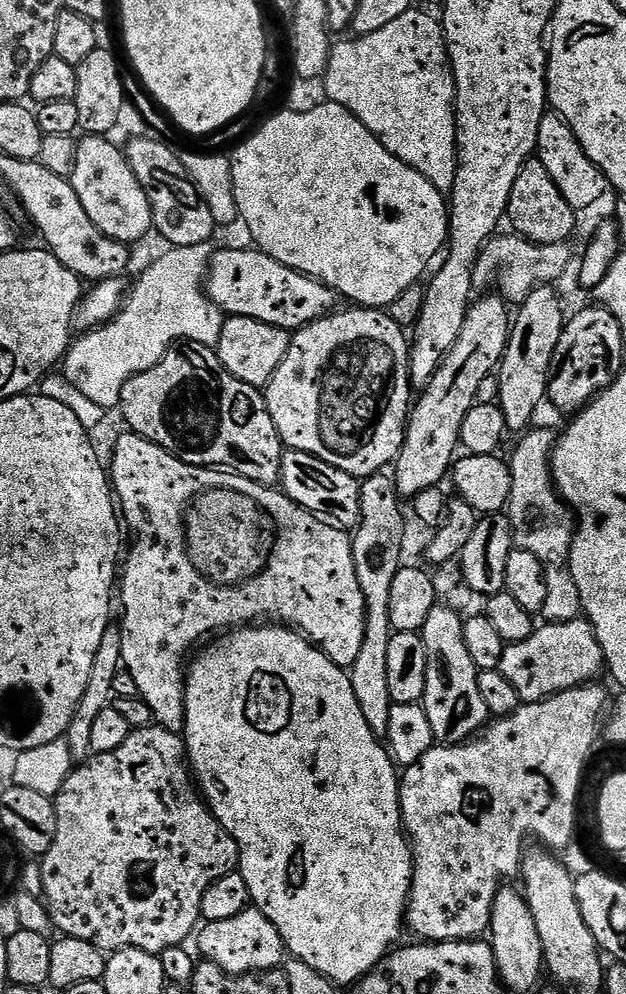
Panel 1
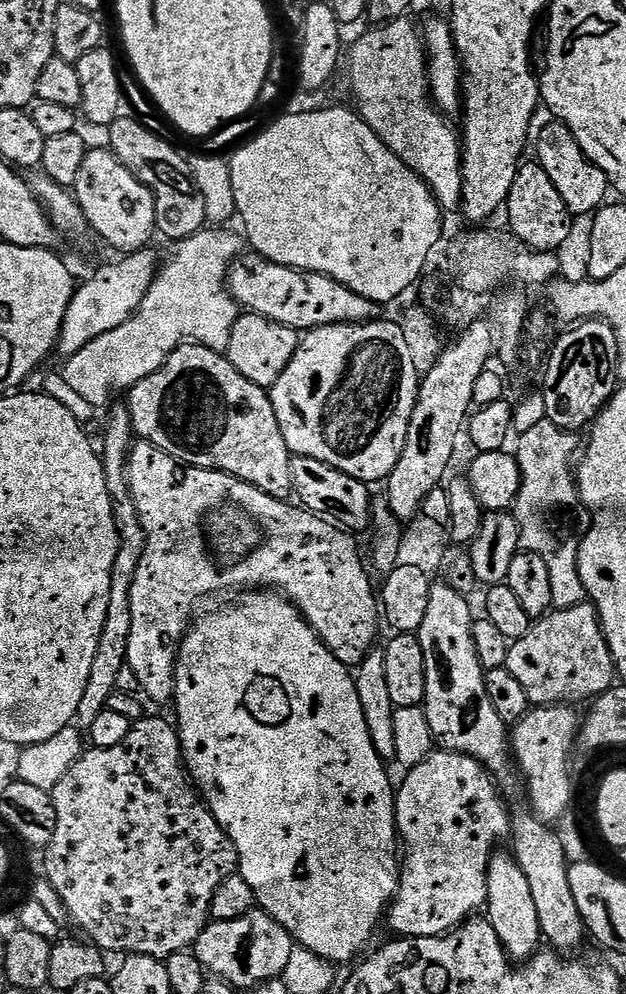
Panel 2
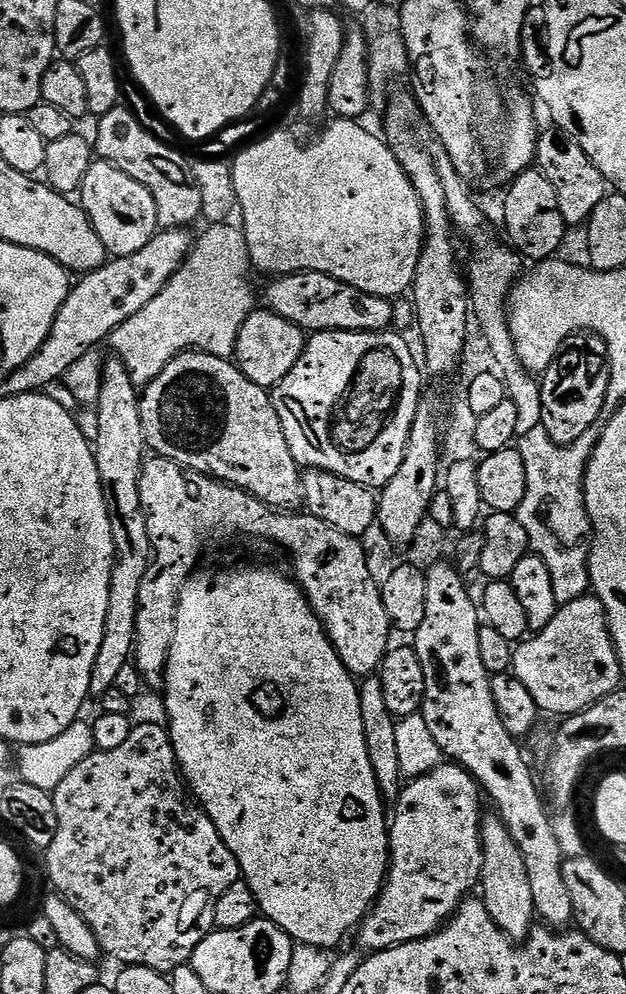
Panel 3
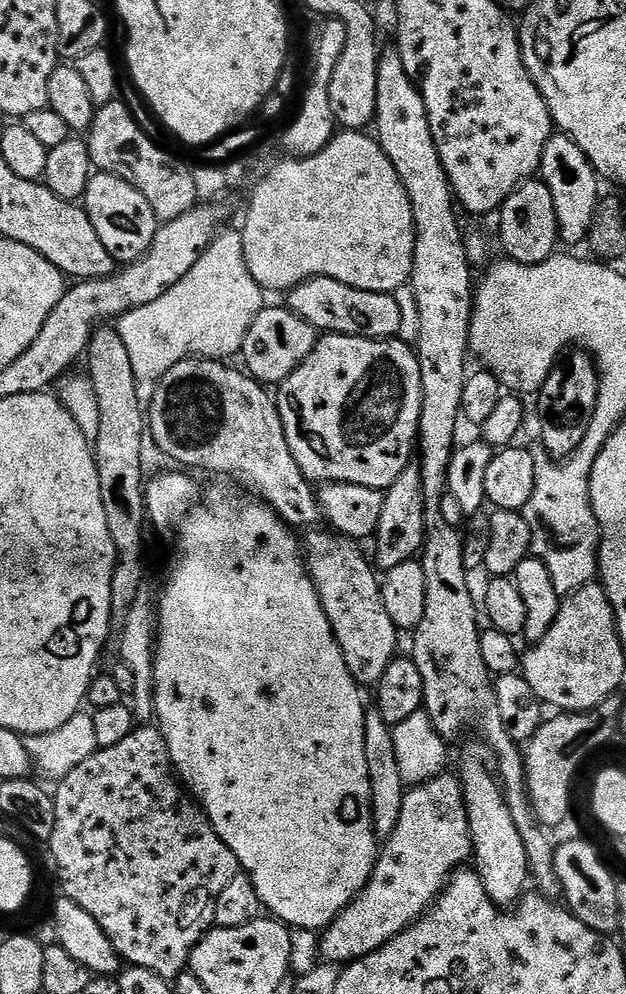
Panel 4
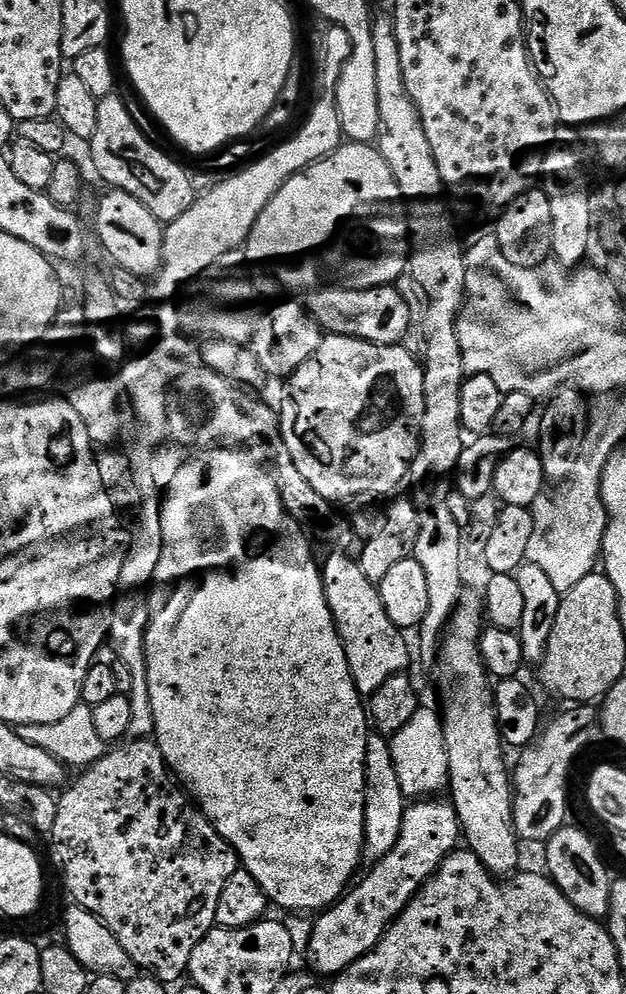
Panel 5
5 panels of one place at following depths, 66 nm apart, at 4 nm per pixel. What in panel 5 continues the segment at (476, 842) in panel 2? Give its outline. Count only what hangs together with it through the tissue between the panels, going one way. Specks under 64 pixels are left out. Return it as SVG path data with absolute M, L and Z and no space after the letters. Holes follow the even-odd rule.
M420 798L409 803L404 809L402 834L398 842L394 842L394 850L367 869L368 877L360 885L357 883L331 908L325 908L315 917L306 953L307 967L317 977L335 978L367 952L374 950L374 946L378 946L381 938L388 933L393 920L410 903L438 865L451 852L457 851L461 840L458 814L451 799Z

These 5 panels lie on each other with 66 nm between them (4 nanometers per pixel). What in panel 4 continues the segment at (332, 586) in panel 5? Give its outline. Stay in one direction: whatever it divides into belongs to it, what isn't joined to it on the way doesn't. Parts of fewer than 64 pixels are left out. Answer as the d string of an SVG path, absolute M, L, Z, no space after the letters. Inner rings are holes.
M320 530L307 533L308 572L312 575L320 601L326 610L326 618L330 618L332 632L342 650L342 658L346 658L350 674L361 686L375 686L379 684L382 674L386 674L386 666L390 666L390 662L398 655L398 629L394 622L390 622L390 614L386 614L386 602L382 602L381 577L373 561L364 557L364 552L360 549L363 547L357 541L342 536L335 530L316 531Z

